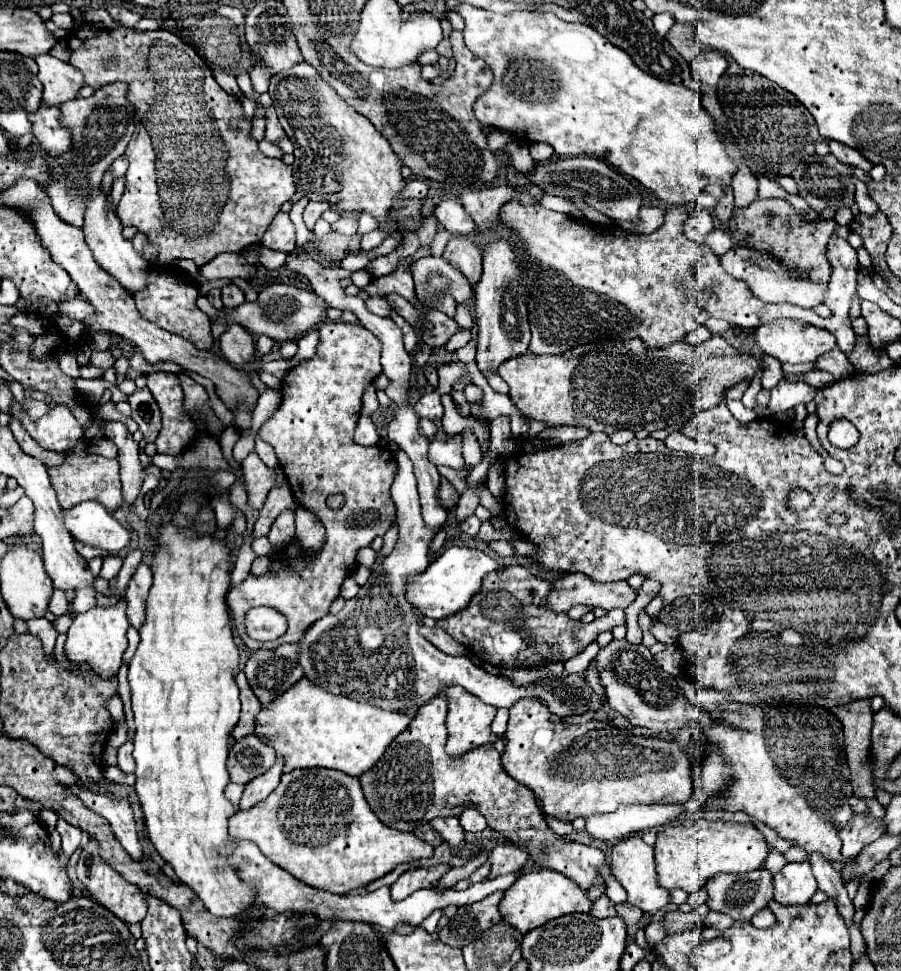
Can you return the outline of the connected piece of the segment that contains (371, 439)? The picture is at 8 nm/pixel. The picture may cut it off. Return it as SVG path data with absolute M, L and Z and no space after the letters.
M361 416L357 430L355 430L355 442L361 446L373 446L379 442L379 434L371 422L369 416Z

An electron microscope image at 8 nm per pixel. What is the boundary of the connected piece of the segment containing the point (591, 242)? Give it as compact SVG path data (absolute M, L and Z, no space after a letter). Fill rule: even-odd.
M511 200L507 204L503 204L501 208L501 222L521 238L521 244L523 244L523 258L531 258L531 260L523 260L523 266L527 270L527 308L529 308L529 324L531 324L531 344L529 344L529 350L533 354L547 354L547 356L555 356L555 354L561 354L561 352L567 352L579 344L591 344L591 342L597 342L597 336L599 340L605 340L605 338L613 338L613 340L627 340L627 338L639 338L643 340L643 344L647 348L665 348L669 344L675 344L675 342L683 342L685 340L685 334L689 334L691 330L695 330L695 322L697 324L705 324L705 320L709 318L721 318L721 320L727 320L729 324L733 326L759 326L759 324L767 324L771 320L777 320L777 318L797 318L797 320L803 320L803 322L809 322L809 324L815 324L815 326L821 326L821 328L827 328L835 338L837 338L837 346L843 354L851 354L853 348L855 348L855 334L853 334L853 328L851 328L851 322L847 318L849 314L851 300L855 296L855 268L857 268L857 252L855 248L851 248L851 244L843 238L831 238L829 240L829 248L827 248L827 258L833 266L833 274L831 274L828 284L827 293L825 296L824 304L831 309L833 316L831 318L821 318L817 316L815 312L809 312L805 308L799 308L799 306L793 306L793 304L765 304L761 300L757 300L751 290L747 288L747 284L743 284L741 280L735 280L731 278L719 264L719 256L715 256L707 246L703 244L697 244L693 240L689 240L685 234L683 234L683 222L687 220L687 210L681 210L681 208L671 208L667 212L667 220L663 222L663 226L659 230L655 230L653 234L631 234L631 232L623 232L621 228L617 226L599 226L599 224L589 224L589 222L579 222L577 218L571 218L567 214L559 214L559 212L553 212L553 210L545 210L543 206L539 204L533 204L533 206L523 206L519 200ZM695 264L701 264L701 268L695 268Z

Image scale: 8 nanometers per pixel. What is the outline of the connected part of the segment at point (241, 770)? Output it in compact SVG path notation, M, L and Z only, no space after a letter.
M247 736L235 742L229 750L227 772L231 782L247 784L253 778L261 776L275 764L275 752L267 744L263 744L257 736Z

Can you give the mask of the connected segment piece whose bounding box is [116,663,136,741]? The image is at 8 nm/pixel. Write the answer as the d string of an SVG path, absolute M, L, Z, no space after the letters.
M122 663L121 668L119 669L119 672L116 676L118 681L118 695L121 697L124 704L124 713L126 717L126 724L128 726L128 737L133 741L136 727L131 708L131 691L127 675L128 666Z

